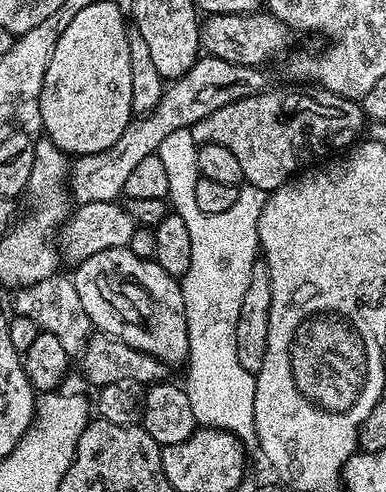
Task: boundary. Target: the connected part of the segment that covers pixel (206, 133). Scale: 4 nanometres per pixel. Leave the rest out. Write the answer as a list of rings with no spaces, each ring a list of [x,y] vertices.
[[[268,87],[262,93],[229,103],[229,107],[217,107],[213,115],[205,115],[205,119],[191,126],[191,134],[196,146],[221,143],[221,147],[226,147],[241,162],[246,184],[268,191],[280,189],[316,159],[356,144],[365,126],[359,101],[338,97],[321,88],[314,92],[286,93]]]

